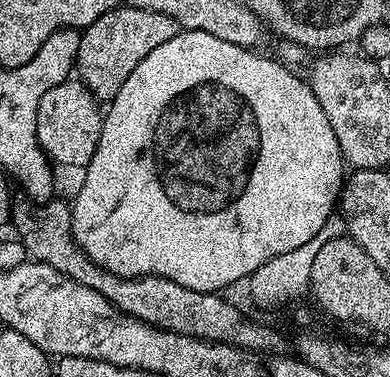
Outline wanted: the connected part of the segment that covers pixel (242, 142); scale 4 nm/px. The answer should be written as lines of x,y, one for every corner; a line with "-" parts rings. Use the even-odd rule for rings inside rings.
181,30
179,35
170,37
170,41
166,41
166,45
158,45
158,49
154,49
154,53
146,56
138,65
138,69
134,69
134,73
130,73
130,77
126,77
126,85
122,85
122,89
118,89
118,93
107,104
98,149
94,149
94,157
88,162
87,168
83,172
83,175
85,174
84,184
81,185
80,192
76,195
76,203
71,204
72,232
76,238
76,244
86,253
86,257
90,257
90,261
94,261
102,269
106,269
123,279
157,275
158,277
166,277
186,289
220,293
225,290
223,287
228,287
231,283
238,282
239,279
247,280
259,267
266,265
266,261
270,261
278,253
290,253
290,249
299,249
301,245
306,245
306,241
310,241
310,237
314,237
318,233
318,229
322,229
322,225
326,225
328,218
334,214
341,188
346,180
346,164
340,152
338,137
334,137
334,129
330,129
330,121
326,121
326,113
322,113
322,105
318,105
318,97
314,97
311,82
307,78
299,79
290,68
283,67
282,64
275,63
274,60
267,59
264,55
256,54
260,53
247,47
230,45
230,41
222,41
222,37
214,37
210,33

